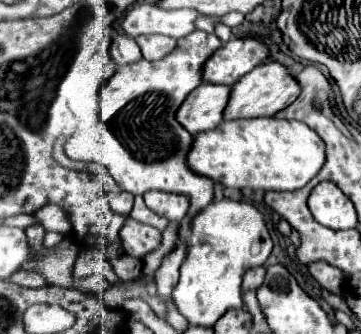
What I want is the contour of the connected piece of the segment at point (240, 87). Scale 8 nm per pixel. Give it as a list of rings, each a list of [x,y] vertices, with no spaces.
[[[266,61],[258,65],[252,73],[240,77],[232,85],[228,105],[224,109],[224,119],[242,119],[242,117],[272,117],[276,111],[288,107],[300,95],[298,81],[288,73],[288,69],[280,63]]]

